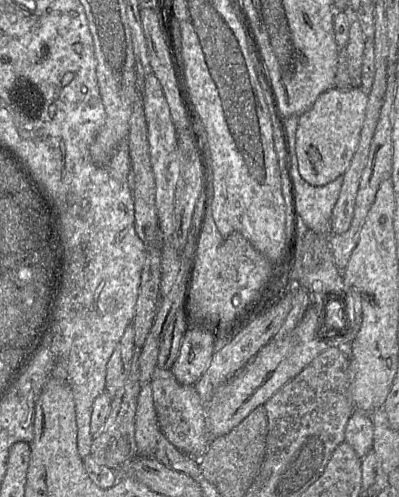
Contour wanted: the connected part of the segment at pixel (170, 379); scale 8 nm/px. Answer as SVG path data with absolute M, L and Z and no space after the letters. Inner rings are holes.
M155 368L150 385L160 431L177 449L196 459L207 451L209 440L205 426L205 405L194 385L179 383L170 369Z

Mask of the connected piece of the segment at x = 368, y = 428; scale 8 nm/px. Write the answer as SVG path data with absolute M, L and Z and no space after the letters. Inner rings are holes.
M355 409L345 428L345 441L363 458L373 449L373 438L374 427L370 413Z

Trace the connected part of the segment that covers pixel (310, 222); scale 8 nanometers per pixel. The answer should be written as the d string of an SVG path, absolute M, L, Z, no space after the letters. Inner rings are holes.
M299 116L286 119L286 132L289 143L287 169L295 189L295 210L308 229L316 234L332 234L330 219L339 197L342 176L323 186L311 186L300 176L295 153L296 131Z

